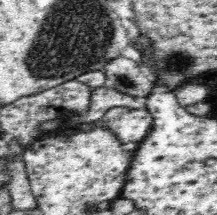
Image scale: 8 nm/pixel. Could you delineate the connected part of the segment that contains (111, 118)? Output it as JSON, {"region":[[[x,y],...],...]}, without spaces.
{"region":[[[113,107],[96,122],[63,123],[54,131],[61,129],[66,130],[66,133],[77,133],[80,130],[106,127],[121,143],[131,143],[131,141],[140,143],[150,132],[152,121],[152,115],[145,107],[143,109]]]}

